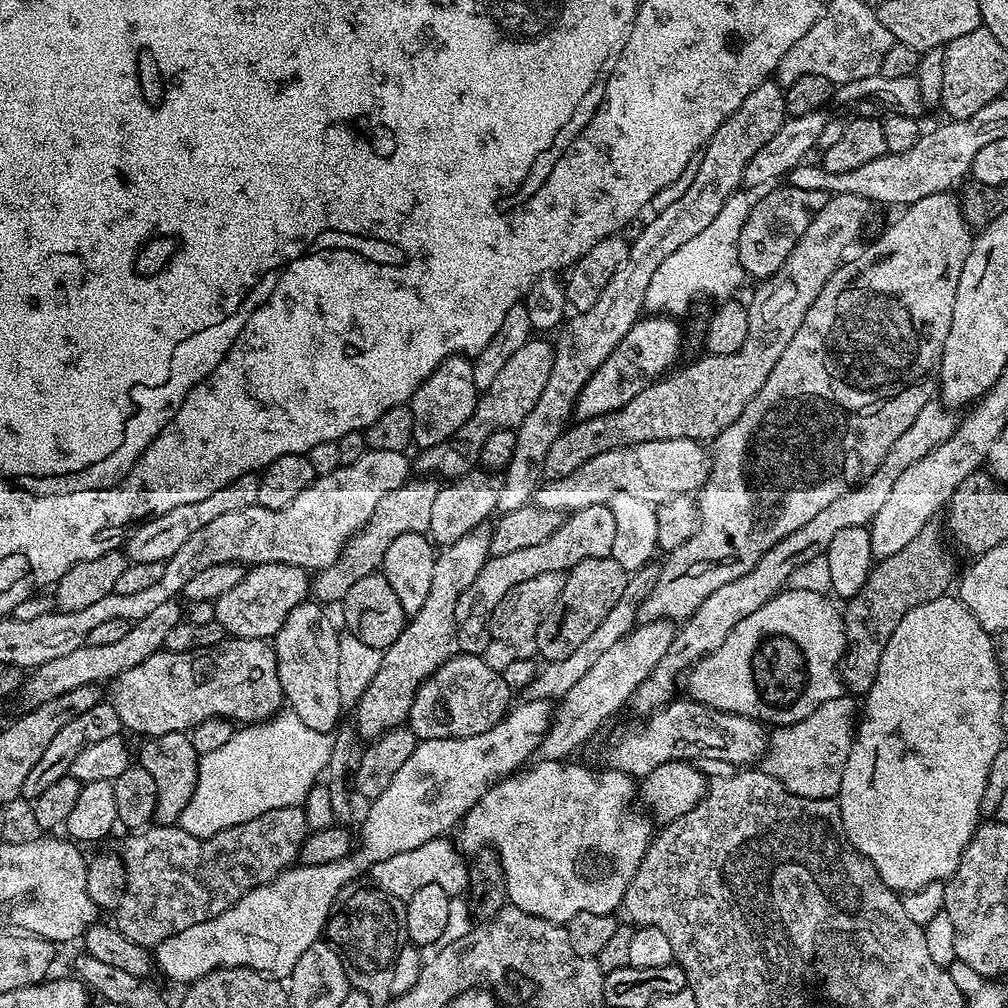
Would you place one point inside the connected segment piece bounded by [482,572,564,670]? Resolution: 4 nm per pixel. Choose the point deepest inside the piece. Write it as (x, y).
(518, 612)

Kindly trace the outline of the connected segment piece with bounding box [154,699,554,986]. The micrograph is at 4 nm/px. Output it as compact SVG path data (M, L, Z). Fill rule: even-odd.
M537 700L536 716L528 716L528 708L520 704L511 709L499 724L477 736L466 738L442 738L441 740L421 740L416 749L406 759L397 772L390 778L389 785L382 790L379 797L373 799L369 812L363 823L359 825L358 847L351 855L328 865L292 866L280 873L268 884L255 888L246 894L230 910L226 910L218 918L210 918L206 922L198 922L198 926L190 926L190 930L182 930L182 934L174 934L162 943L155 945L154 964L166 975L177 980L181 986L187 986L193 980L210 974L215 968L238 968L247 966L259 968L260 971L276 978L288 978L294 970L298 958L321 939L325 931L330 913L337 903L338 897L345 891L348 879L355 872L367 873L373 864L390 859L404 851L414 850L424 843L442 837L447 828L459 825L464 815L471 810L493 784L504 779L513 770L527 765L533 759L540 739L547 734L554 712L549 701Z

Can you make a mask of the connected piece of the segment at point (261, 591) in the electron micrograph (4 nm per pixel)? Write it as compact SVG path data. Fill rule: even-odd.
M258 564L245 571L242 582L230 586L226 594L215 600L217 625L224 627L229 637L237 640L262 640L267 641L268 636L275 637L280 627L288 620L288 615L295 613L305 603L304 599L310 596L310 576L305 569L289 564Z

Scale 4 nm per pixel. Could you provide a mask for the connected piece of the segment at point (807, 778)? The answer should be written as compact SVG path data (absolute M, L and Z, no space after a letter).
M841 694L838 698L830 698L830 702L822 702L822 706L818 706L814 714L802 718L802 722L773 727L766 740L768 775L779 782L783 791L789 792L797 800L832 800L840 790L840 769L850 752L857 723L857 701L851 695Z

